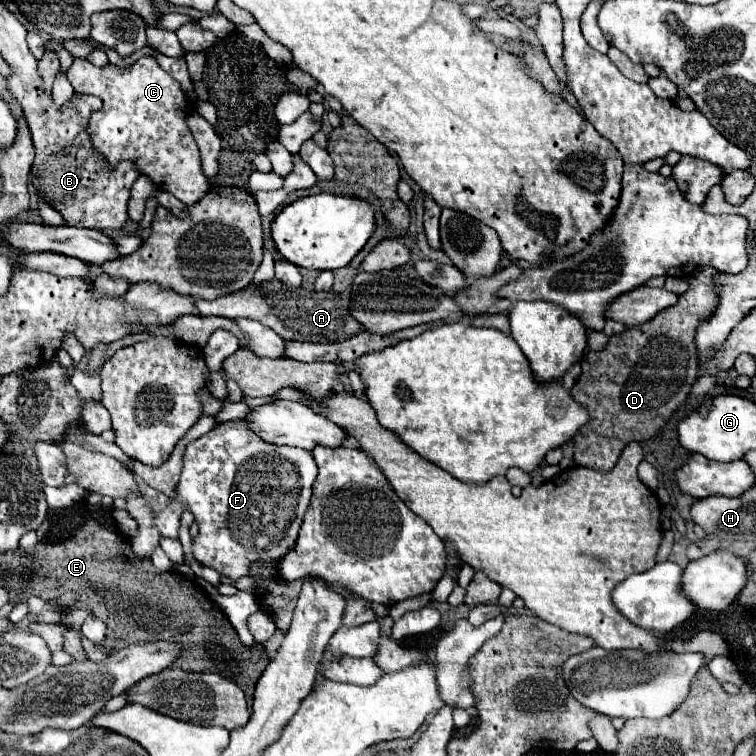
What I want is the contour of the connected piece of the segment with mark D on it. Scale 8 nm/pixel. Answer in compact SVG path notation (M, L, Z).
M711 266L697 268L693 272L693 276L689 278L689 290L679 296L675 306L661 310L653 320L649 320L645 324L631 326L623 334L611 336L605 350L601 350L601 352L589 350L583 356L581 376L577 378L575 386L571 388L573 400L579 402L589 414L589 422L573 438L575 462L579 466L609 472L615 466L625 444L629 444L633 440L643 442L643 440L653 438L665 426L665 422L671 418L673 410L677 410L687 400L691 386L699 378L695 328L701 320L705 320L709 316L709 312L715 308L715 300L717 300L717 292L713 290L713 284L711 284L711 280L715 278L715 272L717 270L713 270Z

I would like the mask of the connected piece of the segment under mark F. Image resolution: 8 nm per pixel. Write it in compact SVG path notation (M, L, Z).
M241 420L219 424L187 446L177 498L171 502L173 510L183 510L183 506L187 506L199 524L199 536L193 538L191 546L193 556L203 566L215 568L219 574L231 580L247 576L253 560L281 558L287 554L287 550L293 548L303 514L309 508L311 484L317 478L317 464L311 452L265 444L261 438L253 438L253 434L249 434L247 426L243 424L245 422Z

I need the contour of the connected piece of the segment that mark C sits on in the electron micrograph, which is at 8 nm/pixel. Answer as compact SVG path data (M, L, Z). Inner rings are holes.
M143 56L139 58L129 70L123 70L119 66L107 64L103 68L93 66L87 58L75 58L71 68L67 70L67 78L75 90L75 94L91 94L103 100L101 110L93 112L89 116L89 122L85 126L93 148L105 156L111 168L115 168L119 162L129 160L135 164L135 168L149 176L159 190L165 190L173 194L177 200L183 204L195 204L201 196L209 190L210 185L203 174L201 168L201 158L199 158L199 148L187 128L185 116L191 112L191 104L185 100L179 82L169 76L155 60L155 56Z

